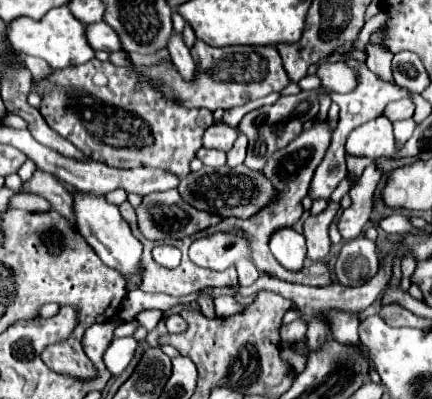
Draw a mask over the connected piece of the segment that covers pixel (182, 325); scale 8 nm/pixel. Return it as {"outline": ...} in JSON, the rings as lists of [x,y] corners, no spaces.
{"outline":[[[179,314],[167,317],[165,324],[170,333],[181,333],[187,328],[187,323]]]}

